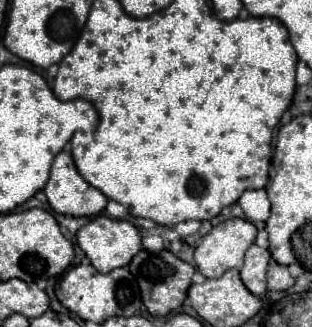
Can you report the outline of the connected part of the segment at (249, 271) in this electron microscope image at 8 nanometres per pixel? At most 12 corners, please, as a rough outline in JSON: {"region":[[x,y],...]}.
{"region":[[252,244],[240,278],[252,294],[266,290],[268,250]]}

